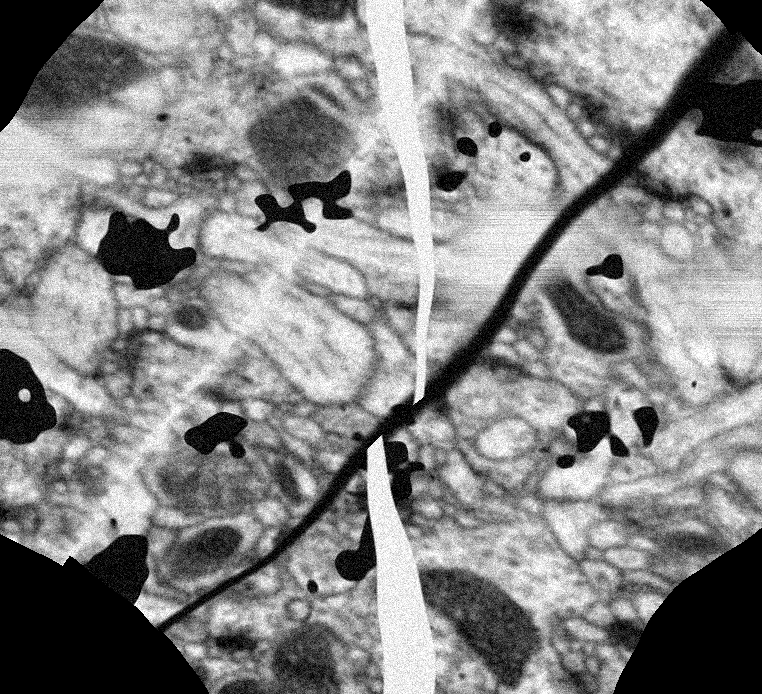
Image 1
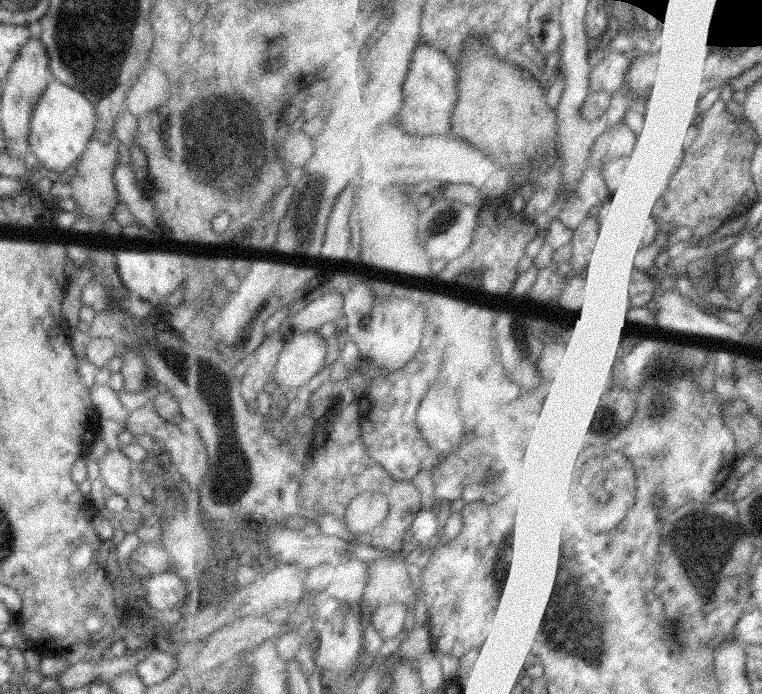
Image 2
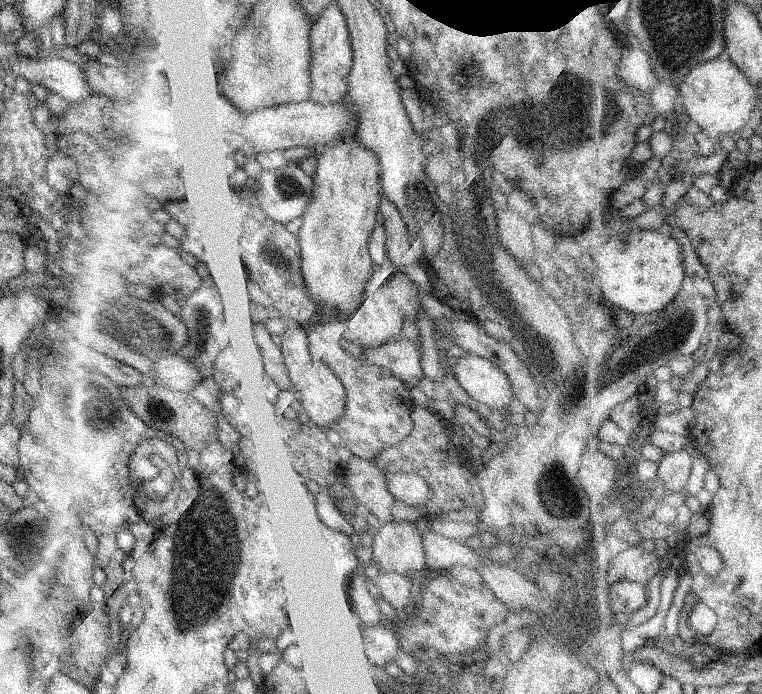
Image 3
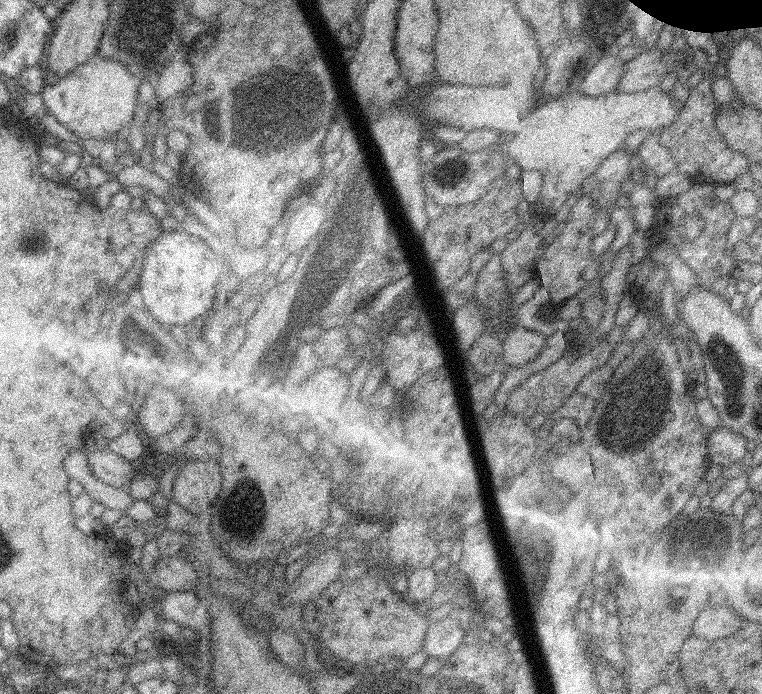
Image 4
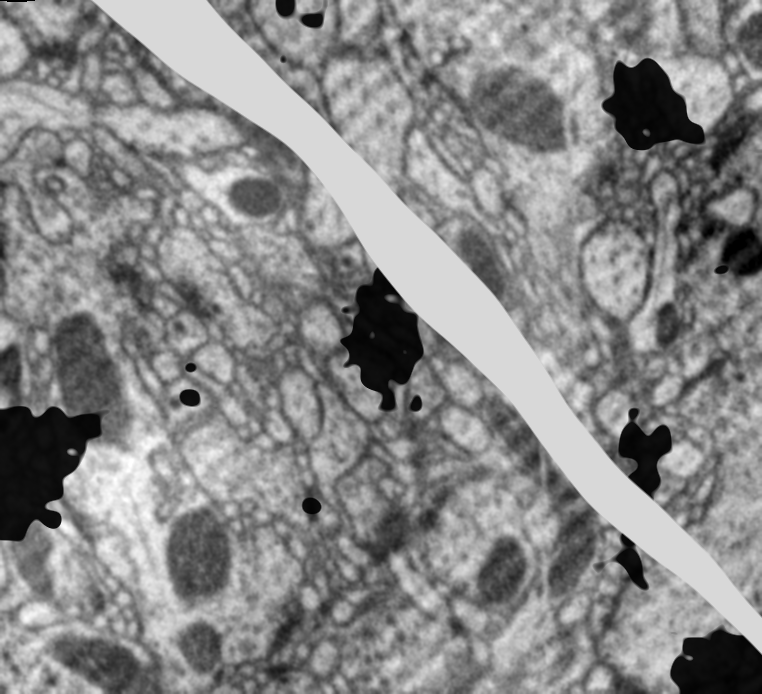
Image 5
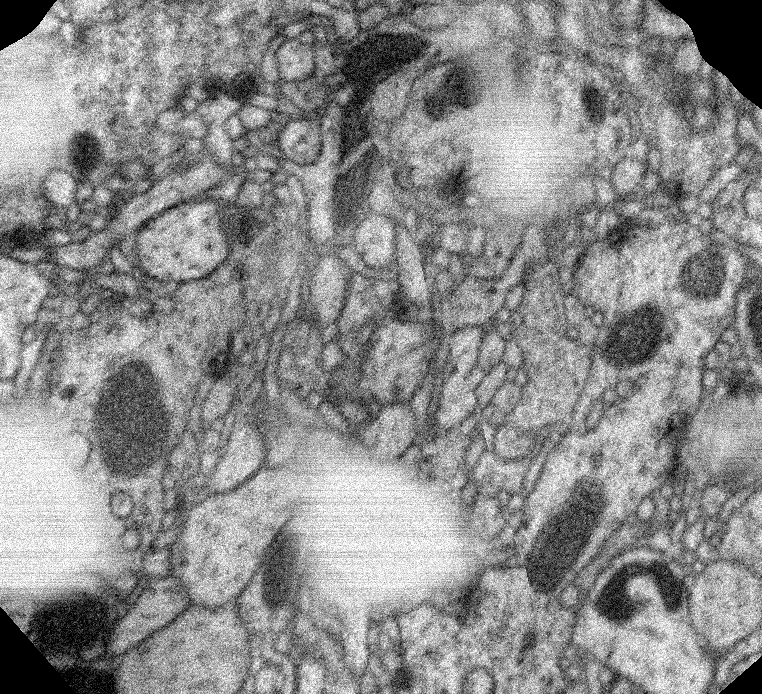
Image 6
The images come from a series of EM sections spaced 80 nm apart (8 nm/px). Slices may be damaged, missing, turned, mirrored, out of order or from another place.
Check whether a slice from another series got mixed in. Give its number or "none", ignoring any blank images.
none

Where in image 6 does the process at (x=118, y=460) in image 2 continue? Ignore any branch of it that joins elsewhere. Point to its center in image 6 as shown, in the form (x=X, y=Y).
(x=295, y=60)

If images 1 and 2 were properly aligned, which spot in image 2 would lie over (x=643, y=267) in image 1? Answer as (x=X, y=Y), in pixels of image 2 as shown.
(x=158, y=465)

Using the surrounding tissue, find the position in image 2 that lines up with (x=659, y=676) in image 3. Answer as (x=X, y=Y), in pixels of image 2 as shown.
(x=137, y=676)

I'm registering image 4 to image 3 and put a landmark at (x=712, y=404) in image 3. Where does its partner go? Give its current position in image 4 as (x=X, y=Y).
(x=78, y=410)

